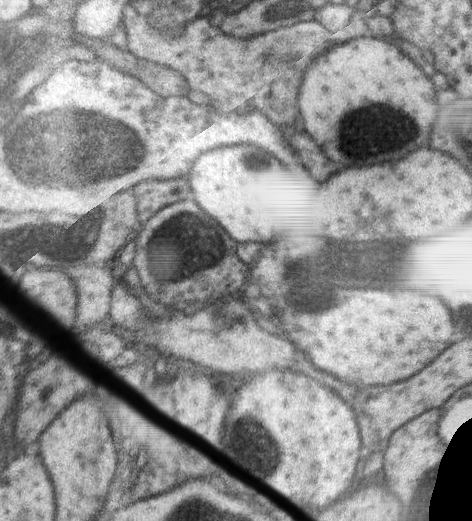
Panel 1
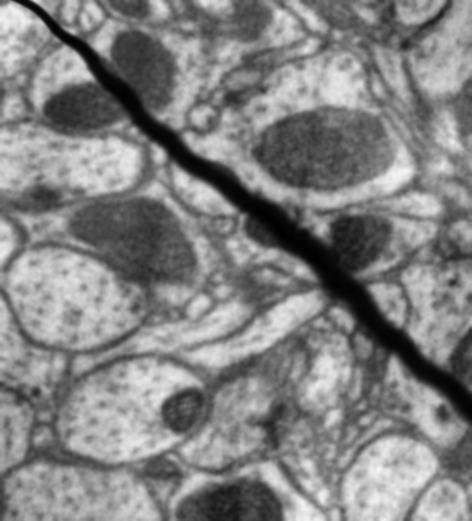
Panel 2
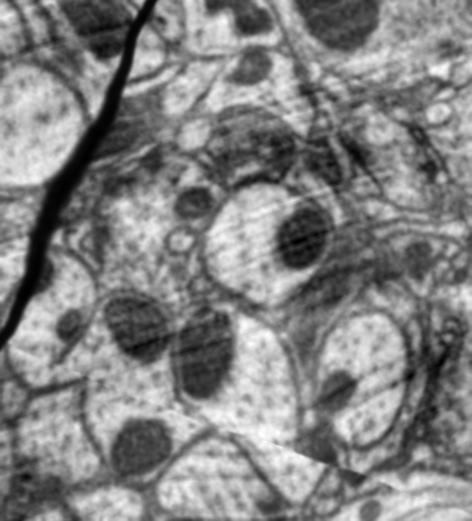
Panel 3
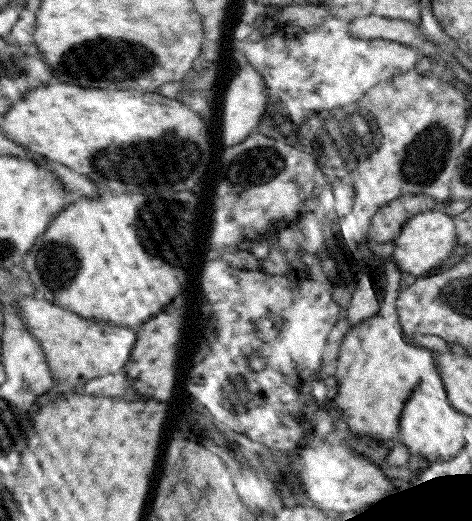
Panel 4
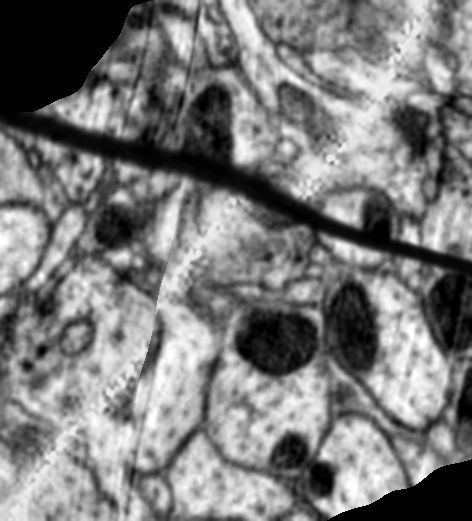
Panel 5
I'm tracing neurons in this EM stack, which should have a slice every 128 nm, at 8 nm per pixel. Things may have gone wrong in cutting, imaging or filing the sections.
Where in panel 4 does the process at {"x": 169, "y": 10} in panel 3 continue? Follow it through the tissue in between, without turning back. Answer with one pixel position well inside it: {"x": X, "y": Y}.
{"x": 469, "y": 303}

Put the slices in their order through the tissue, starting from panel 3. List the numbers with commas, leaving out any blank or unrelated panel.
3, 4, 5, 1, 2

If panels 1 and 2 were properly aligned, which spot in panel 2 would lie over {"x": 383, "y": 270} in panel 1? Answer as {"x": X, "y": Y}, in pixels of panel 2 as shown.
{"x": 80, "y": 231}

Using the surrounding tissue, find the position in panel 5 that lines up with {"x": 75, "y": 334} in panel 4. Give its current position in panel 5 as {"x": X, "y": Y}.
{"x": 220, "y": 478}

